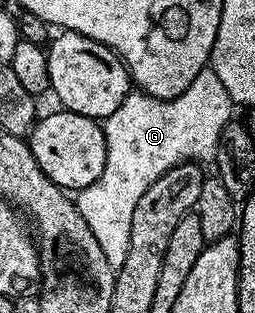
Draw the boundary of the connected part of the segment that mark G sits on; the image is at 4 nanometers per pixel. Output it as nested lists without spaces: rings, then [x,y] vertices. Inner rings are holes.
[[[205,67],[198,75],[194,75],[194,83],[186,87],[182,95],[169,101],[151,97],[149,93],[129,92],[127,99],[114,111],[114,115],[103,118],[104,138],[106,139],[106,167],[102,167],[102,175],[90,187],[79,190],[74,200],[82,219],[94,231],[94,239],[98,239],[98,247],[102,247],[102,255],[106,255],[106,263],[112,270],[126,263],[126,251],[130,251],[130,219],[134,219],[134,207],[138,207],[138,199],[142,199],[142,191],[154,179],[158,179],[166,171],[181,163],[211,162],[216,155],[218,139],[228,122],[233,120],[234,103],[222,84],[222,79],[210,67]]]

